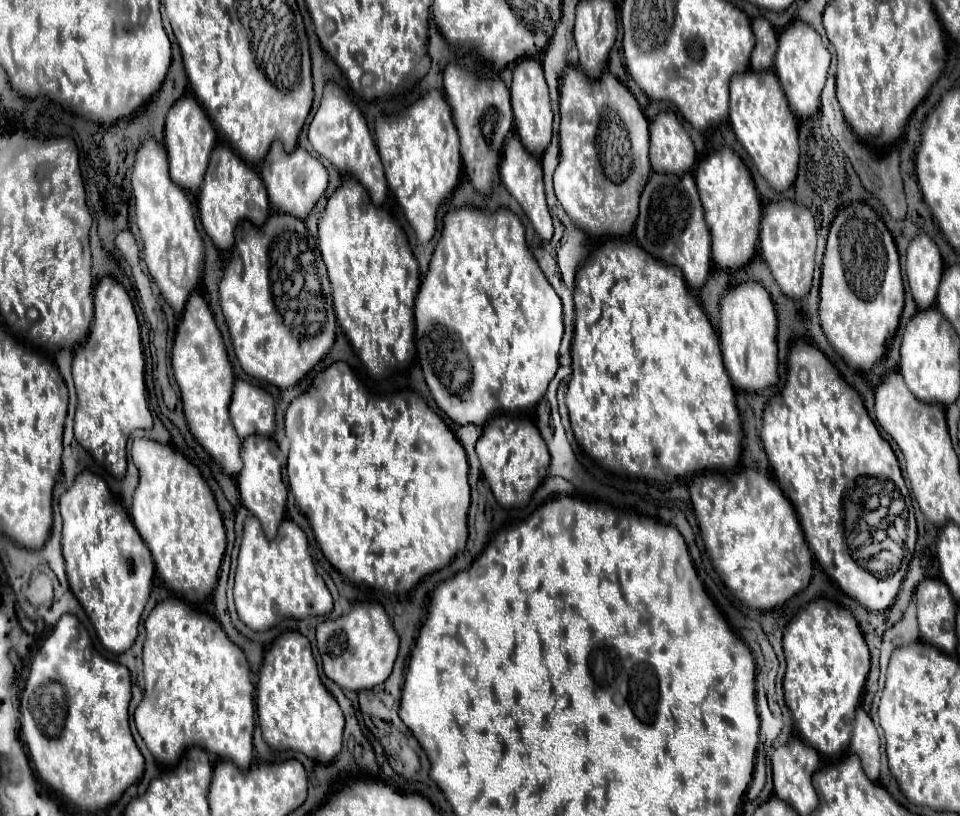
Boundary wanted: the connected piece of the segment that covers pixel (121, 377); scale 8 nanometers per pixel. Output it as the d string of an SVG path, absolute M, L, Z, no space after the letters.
M104 277L94 289L94 323L86 343L76 351L72 361L72 379L76 385L78 407L74 415L74 435L76 441L94 457L94 461L108 467L108 471L122 479L126 475L126 443L134 429L152 429L152 413L146 401L144 387L144 355L140 341L140 325L136 319L134 305L126 289L112 277Z

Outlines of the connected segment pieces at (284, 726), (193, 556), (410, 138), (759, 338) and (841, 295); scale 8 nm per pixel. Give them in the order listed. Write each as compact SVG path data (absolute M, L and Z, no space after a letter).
M298 631L282 633L268 649L256 687L256 709L262 739L274 751L294 749L318 763L330 763L342 749L344 715L318 677L308 639Z
M136 439L132 457L140 471L130 517L152 553L156 575L186 603L206 601L216 585L226 549L226 531L214 495L200 471L170 445Z
M438 91L426 93L402 117L380 117L374 127L376 147L384 165L388 187L420 243L428 243L436 231L436 211L460 181L462 159L458 131L450 119L450 107Z
M746 281L728 289L720 299L720 347L726 371L734 387L744 391L762 391L778 383L778 347L776 347L776 311L768 291Z
M852 203L838 211L830 225L824 265L822 265L822 279L820 279L820 325L828 341L832 343L834 351L844 359L844 363L858 371L870 371L876 361L884 357L888 351L888 339L894 337L900 313L904 307L904 283L900 275L898 251L894 239L882 219L864 203Z

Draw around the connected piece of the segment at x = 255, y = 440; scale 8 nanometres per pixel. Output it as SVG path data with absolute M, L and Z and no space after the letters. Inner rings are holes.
M250 435L242 445L242 461L244 467L238 475L238 489L242 505L252 511L254 517L262 523L262 531L268 539L274 539L278 525L284 519L284 505L286 505L286 485L282 481L282 465L286 457L282 455L280 447L274 439L262 437L262 435Z

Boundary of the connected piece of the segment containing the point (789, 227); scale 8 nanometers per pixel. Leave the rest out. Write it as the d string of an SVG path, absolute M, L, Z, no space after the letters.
M776 201L764 209L760 227L760 255L768 263L778 287L792 299L802 299L812 285L816 255L816 225L812 213L794 201Z

